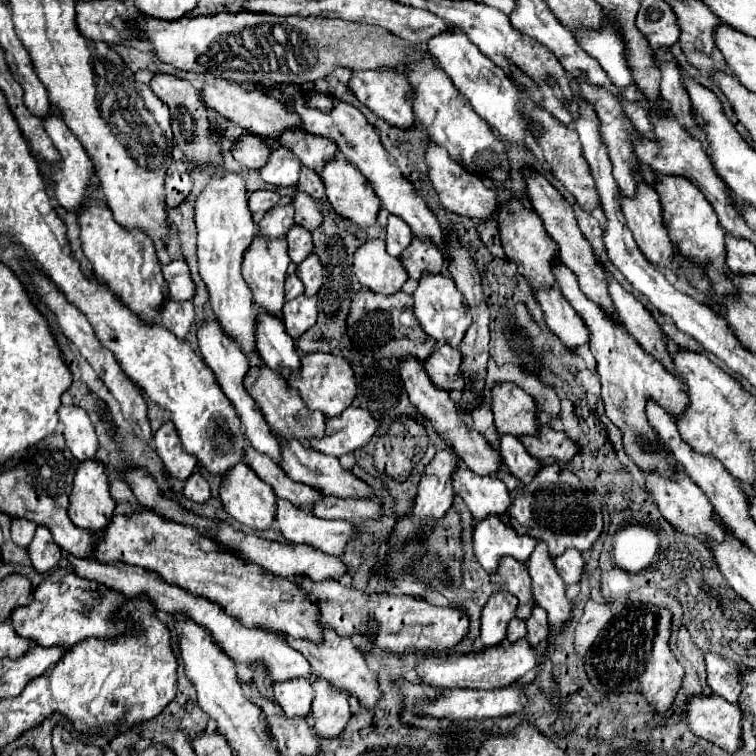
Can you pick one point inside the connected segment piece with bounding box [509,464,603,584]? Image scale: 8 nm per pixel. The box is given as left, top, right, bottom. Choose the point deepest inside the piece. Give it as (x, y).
(556, 508)

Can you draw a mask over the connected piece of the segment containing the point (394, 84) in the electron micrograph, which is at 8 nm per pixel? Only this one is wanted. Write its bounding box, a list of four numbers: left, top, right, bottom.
[347,70,413,128]

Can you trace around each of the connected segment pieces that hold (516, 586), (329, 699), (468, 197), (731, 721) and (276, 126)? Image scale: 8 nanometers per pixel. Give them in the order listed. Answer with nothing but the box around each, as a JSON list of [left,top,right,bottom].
[[489,558,535,620],[313,678,351,738],[425,142,497,220],[687,696,741,752],[201,80,299,140]]

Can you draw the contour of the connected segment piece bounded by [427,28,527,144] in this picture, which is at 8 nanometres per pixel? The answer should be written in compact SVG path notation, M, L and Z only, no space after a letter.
M457 28L453 30L453 34L441 34L437 38L431 38L427 42L427 48L437 60L439 68L445 70L457 90L471 102L473 110L483 120L487 120L499 136L517 144L525 144L527 122L519 116L519 96L513 84L509 82L507 74L497 64L485 58L485 54L481 54L481 50L477 50L477 46L473 46L473 42L469 42L469 38L465 38L465 34L461 34L461 30Z

